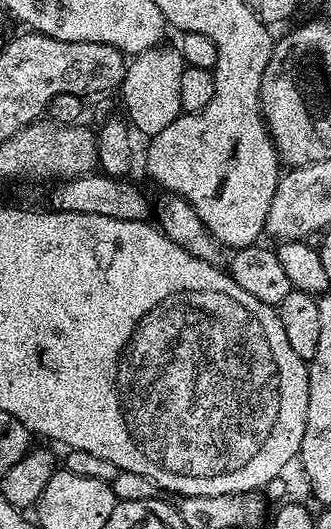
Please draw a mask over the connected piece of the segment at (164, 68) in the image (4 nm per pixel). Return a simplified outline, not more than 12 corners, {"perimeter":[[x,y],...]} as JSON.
{"perimeter":[[176,47],[136,53],[119,89],[128,123],[157,136],[183,112]]}

